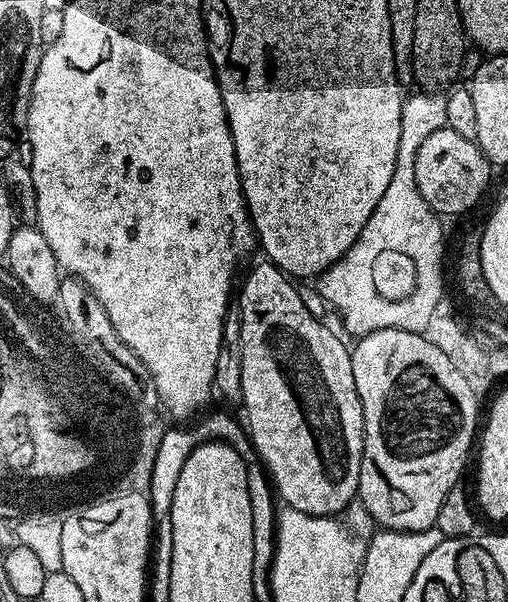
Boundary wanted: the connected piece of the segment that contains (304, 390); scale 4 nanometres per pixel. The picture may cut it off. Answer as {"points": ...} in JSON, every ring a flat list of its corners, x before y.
{"points":[[262,261,251,267,251,272,243,279,243,288,238,288,239,312,237,318,241,325,241,389,243,398,241,407,247,410,247,427,251,430,251,443,257,454,263,458,266,474,284,504,297,509,306,515,338,516,356,502,359,493,359,474,361,473,361,457,363,456,363,410,359,394,353,381,353,361,348,344,343,344,313,312,307,308,303,295,294,287,292,280,283,274,276,263]]}

